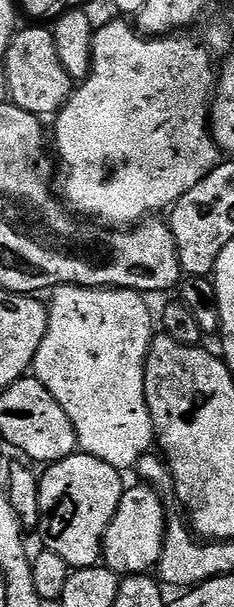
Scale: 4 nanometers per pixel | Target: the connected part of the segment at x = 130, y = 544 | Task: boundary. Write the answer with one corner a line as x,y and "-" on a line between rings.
136,482
133,488
132,485
125,487
122,502
118,502
118,510
104,535
103,567
123,578
151,573
159,565
164,532
168,528
163,499
157,489
143,482

